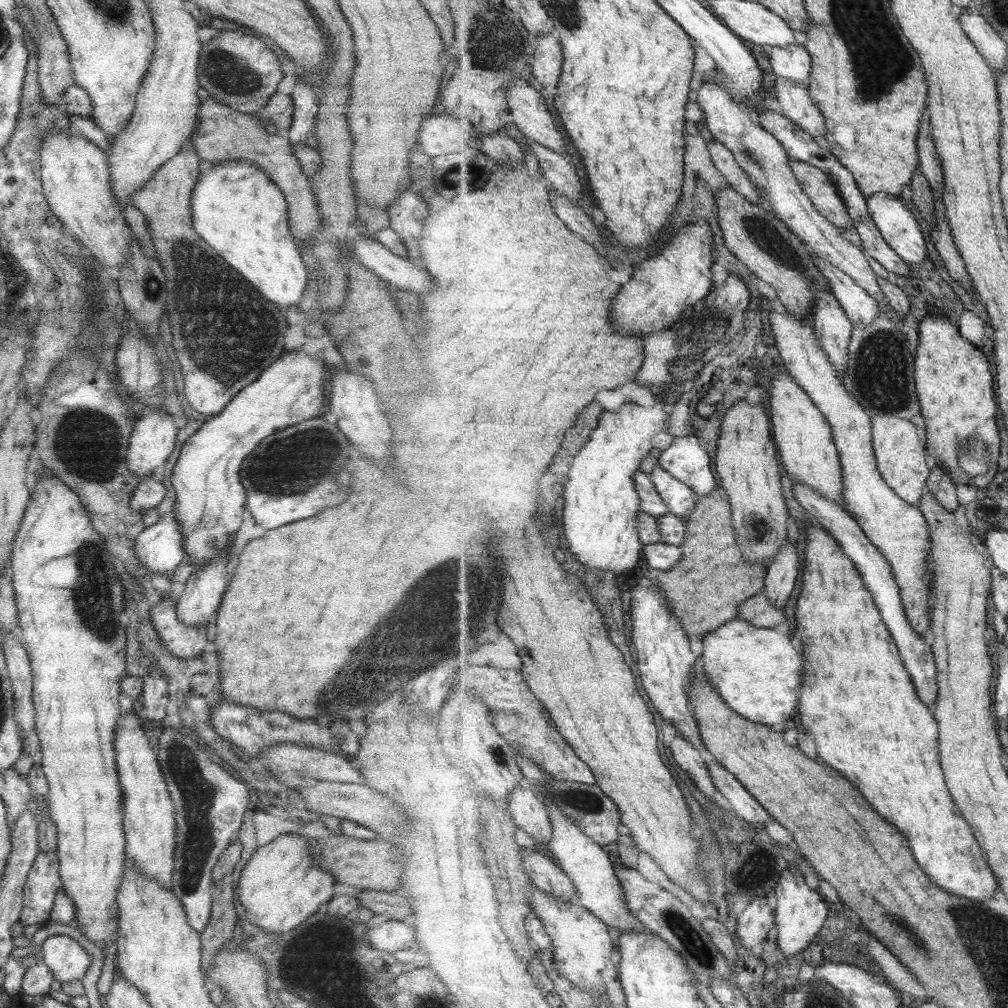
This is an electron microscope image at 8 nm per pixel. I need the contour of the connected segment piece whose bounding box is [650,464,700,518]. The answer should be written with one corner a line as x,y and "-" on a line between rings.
660,464
651,471
651,479
657,492
669,507
669,511
677,517
689,517
697,506
700,497
686,483
675,479

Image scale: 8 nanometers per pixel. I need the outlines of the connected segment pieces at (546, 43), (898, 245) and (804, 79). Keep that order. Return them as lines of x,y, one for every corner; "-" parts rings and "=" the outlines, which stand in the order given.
541,35
536,38
537,46
532,63
532,74
543,86
557,88
564,66
564,50
560,36
=
885,191
868,198
868,209
890,247
917,268
927,258
927,242
913,212
899,196
=
804,45
774,46
767,50
776,77
793,79
807,86
813,70
813,58

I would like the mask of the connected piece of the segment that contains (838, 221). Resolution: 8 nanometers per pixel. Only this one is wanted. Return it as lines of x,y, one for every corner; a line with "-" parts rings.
795,159
788,163
803,187
804,193
827,220
831,220
835,226
841,228
854,227
854,219
851,218
845,199
834,185
833,178
825,170
809,162

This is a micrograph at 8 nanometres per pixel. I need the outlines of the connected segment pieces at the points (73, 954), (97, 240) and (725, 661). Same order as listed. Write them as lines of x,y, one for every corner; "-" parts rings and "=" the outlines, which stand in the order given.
66,935
46,938
37,957
47,967
53,980
65,982
81,981
91,964
91,956
77,941
=
51,129
39,146
39,176
42,195
50,211
85,246
85,251
101,265
117,269
126,257
128,240
133,237
110,187
106,153
79,135
=
735,619
700,639
705,675
735,712
778,728
797,712
795,690
803,684
806,660
802,647
795,648
791,634

